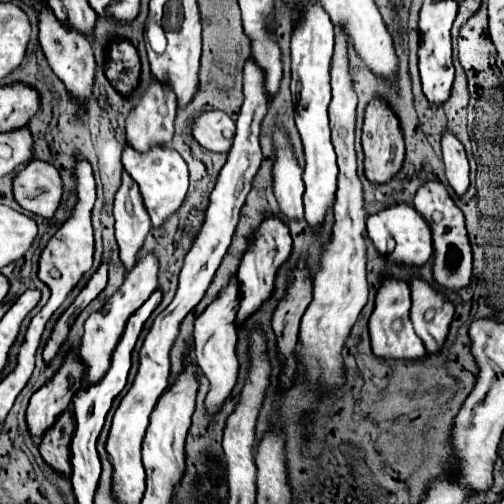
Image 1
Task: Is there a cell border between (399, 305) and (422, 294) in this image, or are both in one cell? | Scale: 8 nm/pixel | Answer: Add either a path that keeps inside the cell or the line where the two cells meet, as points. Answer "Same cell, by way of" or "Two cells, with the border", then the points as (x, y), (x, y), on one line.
Two cells, with the border (410, 285), (412, 294), (410, 317), (413, 321), (415, 332), (423, 340), (427, 352)

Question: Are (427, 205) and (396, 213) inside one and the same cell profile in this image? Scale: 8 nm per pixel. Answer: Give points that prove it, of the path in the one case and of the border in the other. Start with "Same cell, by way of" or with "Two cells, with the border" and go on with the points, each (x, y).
Two cells, with the border (412, 203), (431, 227), (434, 248), (432, 259)

